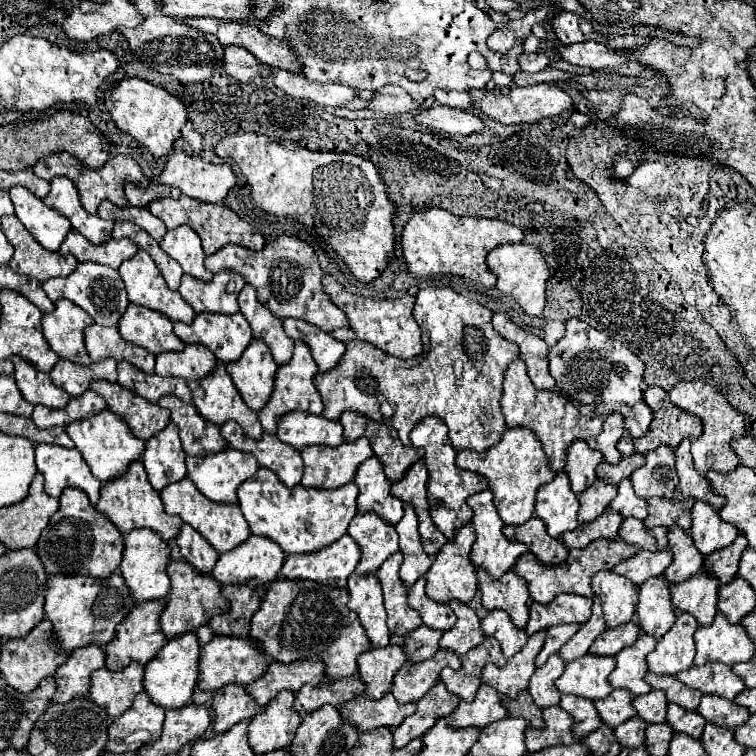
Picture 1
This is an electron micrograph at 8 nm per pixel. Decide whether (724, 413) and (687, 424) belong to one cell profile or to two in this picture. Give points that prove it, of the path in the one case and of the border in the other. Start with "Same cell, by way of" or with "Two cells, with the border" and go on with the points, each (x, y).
Two cells, with the border (668, 393), (669, 399), (675, 407), (682, 409), (682, 412), (690, 413), (701, 419), (703, 434), (701, 437), (691, 440)

